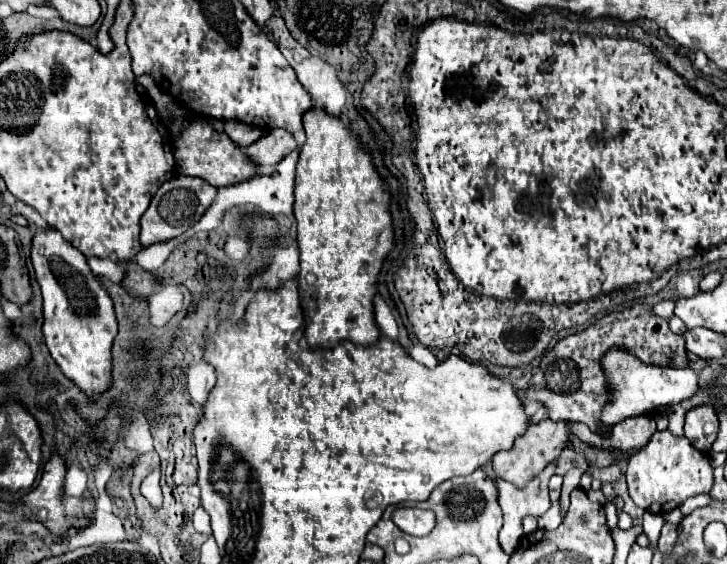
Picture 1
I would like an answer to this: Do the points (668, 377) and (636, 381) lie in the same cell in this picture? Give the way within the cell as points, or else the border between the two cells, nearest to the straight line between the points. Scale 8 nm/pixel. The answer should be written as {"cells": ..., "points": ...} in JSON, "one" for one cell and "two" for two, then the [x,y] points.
{"cells":"one","points":[[651,380]]}

